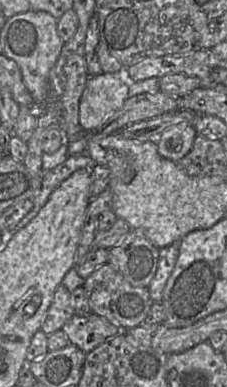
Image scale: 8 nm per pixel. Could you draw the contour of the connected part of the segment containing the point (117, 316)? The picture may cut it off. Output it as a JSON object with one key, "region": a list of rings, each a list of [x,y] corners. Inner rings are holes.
{"region":[[[109,263],[98,267],[89,275],[83,285],[91,312],[106,318],[121,330],[128,330],[141,325],[154,303],[148,288],[132,286],[125,277]]]}

